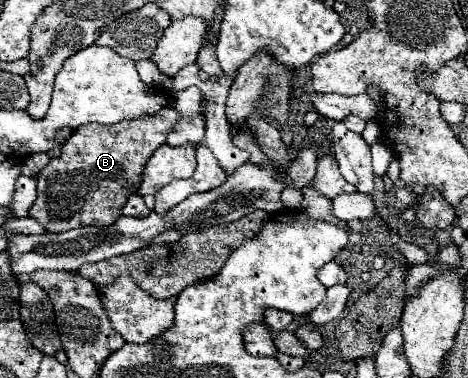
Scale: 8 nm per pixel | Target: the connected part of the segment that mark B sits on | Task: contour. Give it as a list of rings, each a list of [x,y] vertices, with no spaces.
[[[163,107],[155,115],[137,117],[137,119],[125,119],[115,125],[95,125],[87,123],[83,127],[77,127],[71,137],[63,143],[61,155],[53,157],[45,169],[39,171],[37,179],[37,199],[33,207],[29,209],[29,217],[37,219],[43,227],[47,227],[49,233],[63,233],[75,227],[107,227],[113,225],[121,217],[123,203],[127,203],[129,195],[135,193],[137,185],[141,183],[143,169],[153,155],[153,151],[165,143],[169,129],[177,123],[179,113],[171,107]]]

